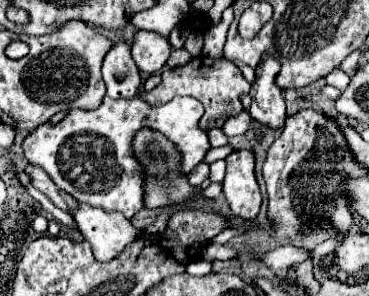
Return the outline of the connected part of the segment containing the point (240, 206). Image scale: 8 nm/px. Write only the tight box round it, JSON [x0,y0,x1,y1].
[223,149,261,221]

